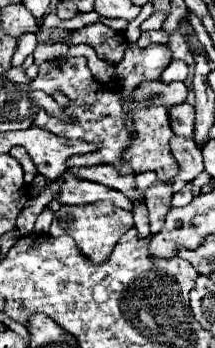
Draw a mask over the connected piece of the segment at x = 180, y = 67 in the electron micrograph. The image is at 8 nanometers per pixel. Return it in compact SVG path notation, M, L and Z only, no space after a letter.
M173 59L171 63L169 63L169 67L163 71L163 75L161 75L161 81L163 83L173 83L173 81L185 81L187 79L187 65L185 65L185 61L177 61L177 59Z

